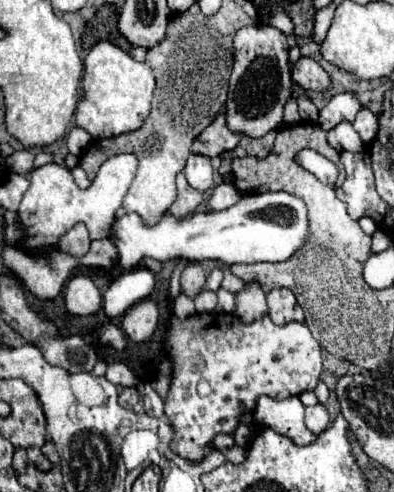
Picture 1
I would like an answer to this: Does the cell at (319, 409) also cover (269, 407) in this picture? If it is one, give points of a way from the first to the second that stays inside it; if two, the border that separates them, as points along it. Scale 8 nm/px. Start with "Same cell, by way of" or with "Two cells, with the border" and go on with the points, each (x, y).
Two cells, with the border (306, 407), (304, 411), (305, 426), (307, 426), (307, 428), (311, 432), (313, 432), (313, 434), (316, 435)

